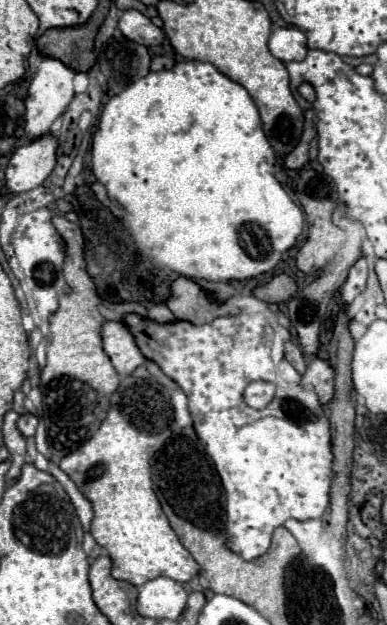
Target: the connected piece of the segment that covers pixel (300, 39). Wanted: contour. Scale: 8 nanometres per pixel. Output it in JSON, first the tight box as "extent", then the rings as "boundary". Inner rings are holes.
{"extent":[268,27,308,63],"boundary":[[[282,27],[272,31],[268,39],[268,47],[270,47],[270,53],[284,63],[302,61],[308,53],[306,35],[298,27]]]}

